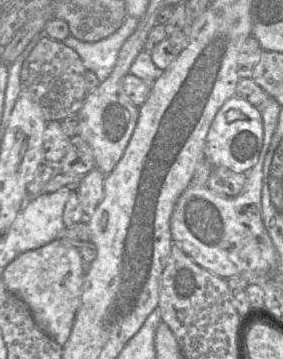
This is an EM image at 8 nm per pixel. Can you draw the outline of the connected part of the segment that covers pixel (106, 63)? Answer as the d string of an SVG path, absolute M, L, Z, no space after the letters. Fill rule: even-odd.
M126 16L123 24L116 32L97 42L80 41L72 35L61 42L78 53L85 69L93 71L101 83L112 73L120 49L134 33L139 20L135 17Z

